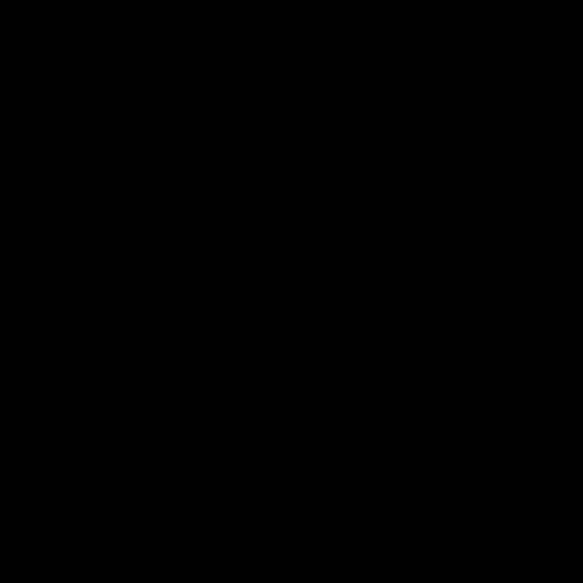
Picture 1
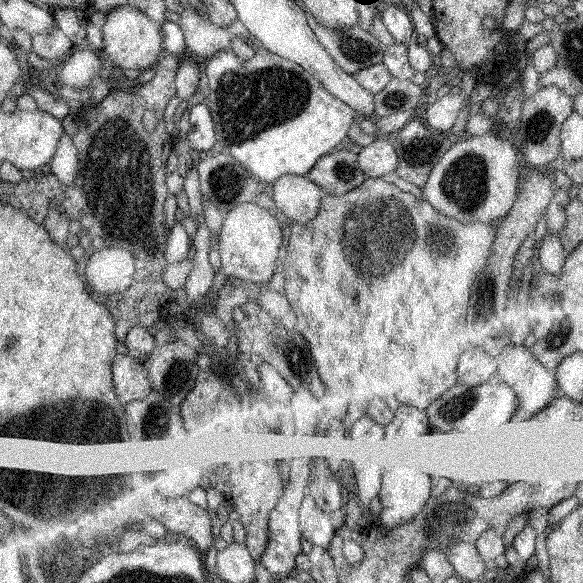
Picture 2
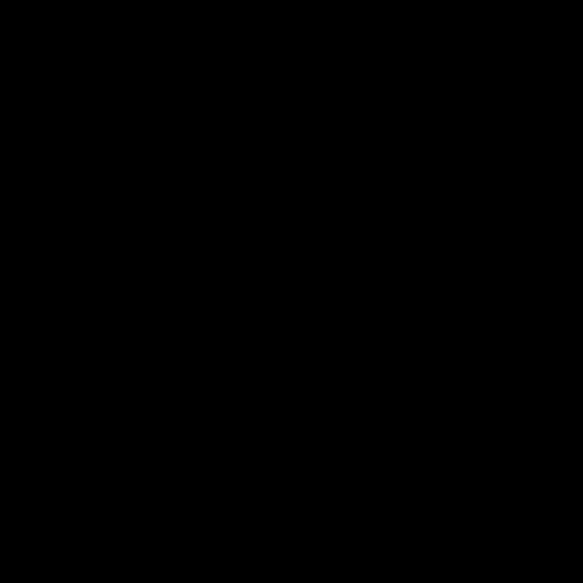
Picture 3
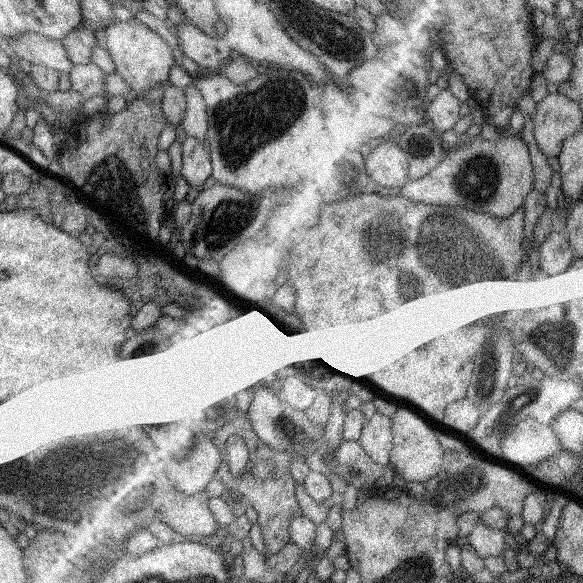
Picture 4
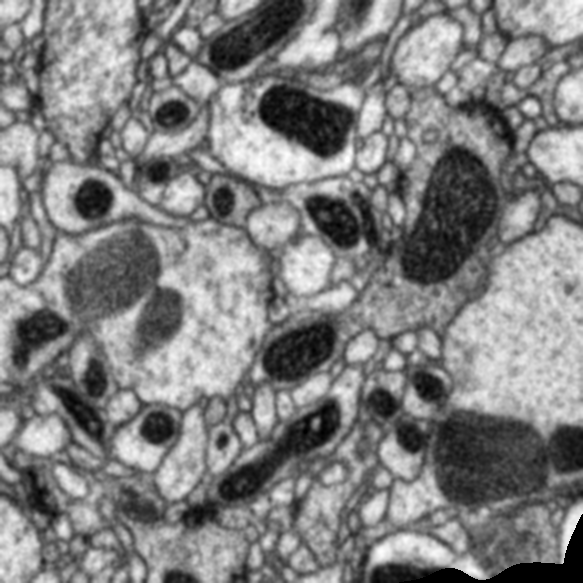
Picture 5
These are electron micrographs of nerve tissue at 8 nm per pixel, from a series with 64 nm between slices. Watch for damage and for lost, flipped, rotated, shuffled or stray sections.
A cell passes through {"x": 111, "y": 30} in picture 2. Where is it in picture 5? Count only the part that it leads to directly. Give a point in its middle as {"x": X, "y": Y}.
{"x": 423, "y": 55}

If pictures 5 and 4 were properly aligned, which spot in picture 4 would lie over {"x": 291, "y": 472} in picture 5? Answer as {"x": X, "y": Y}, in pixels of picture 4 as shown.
{"x": 309, "y": 466}

